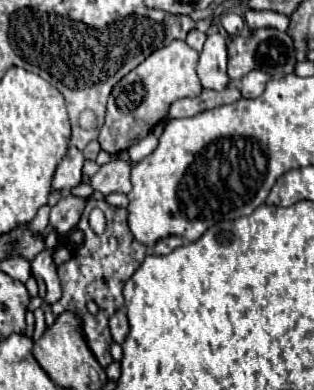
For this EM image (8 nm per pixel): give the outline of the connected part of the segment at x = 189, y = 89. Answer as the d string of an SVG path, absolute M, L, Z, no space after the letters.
M173 41L163 49L153 51L141 65L127 73L111 91L107 103L105 125L99 133L99 145L103 151L117 155L127 151L135 141L147 137L147 133L167 115L173 101L183 97L197 97L203 87L195 73L199 53L191 49L185 41Z

